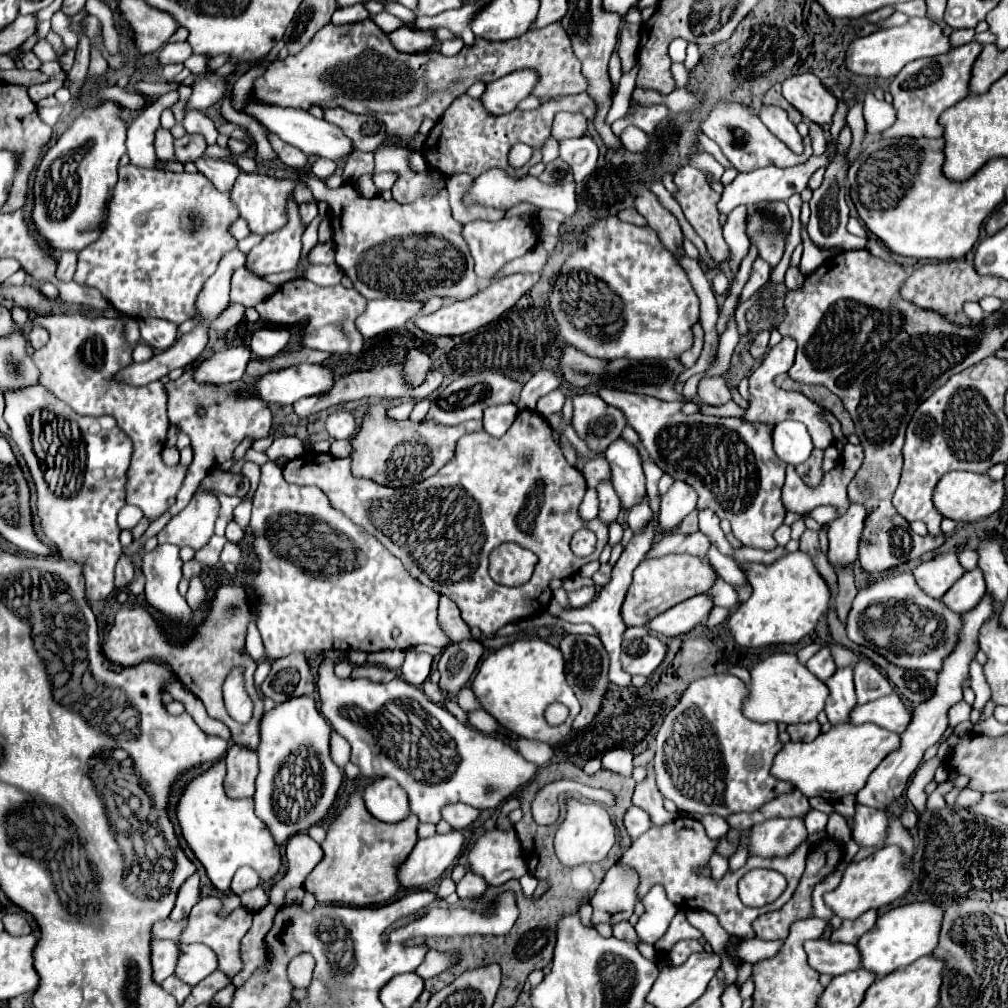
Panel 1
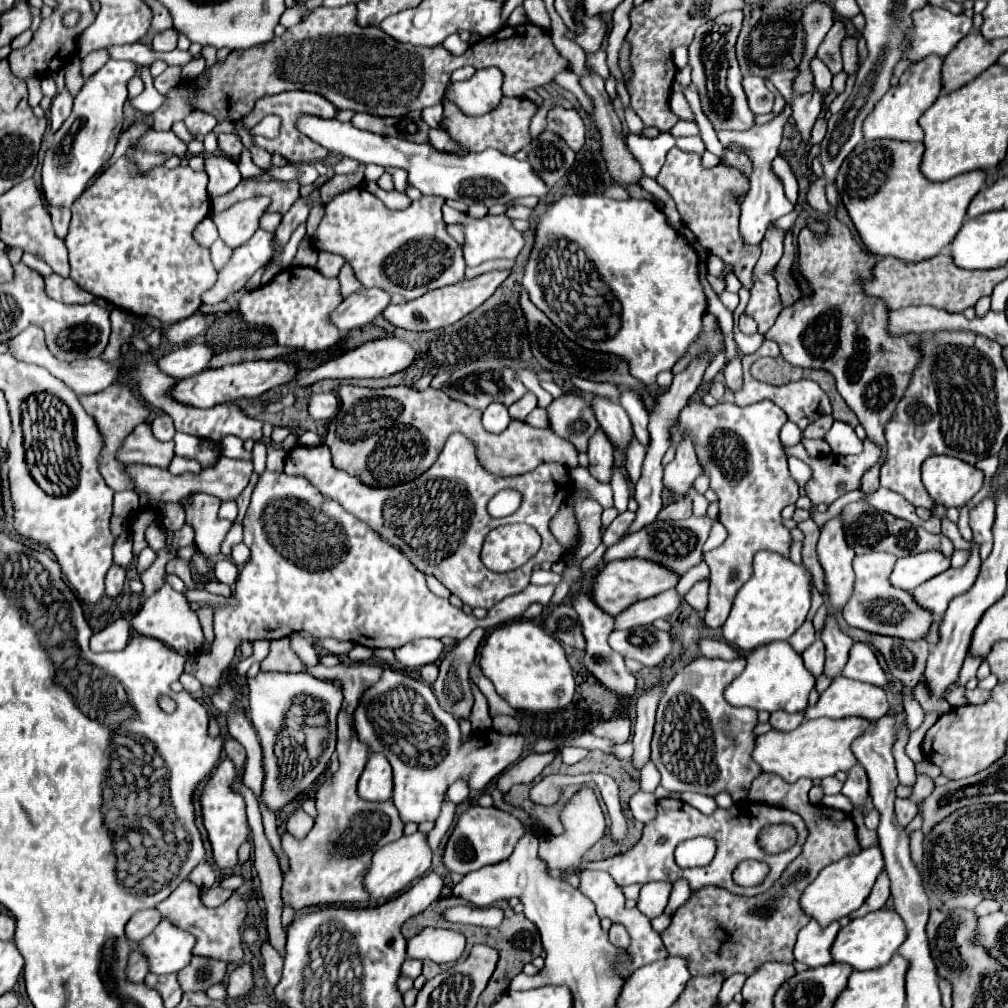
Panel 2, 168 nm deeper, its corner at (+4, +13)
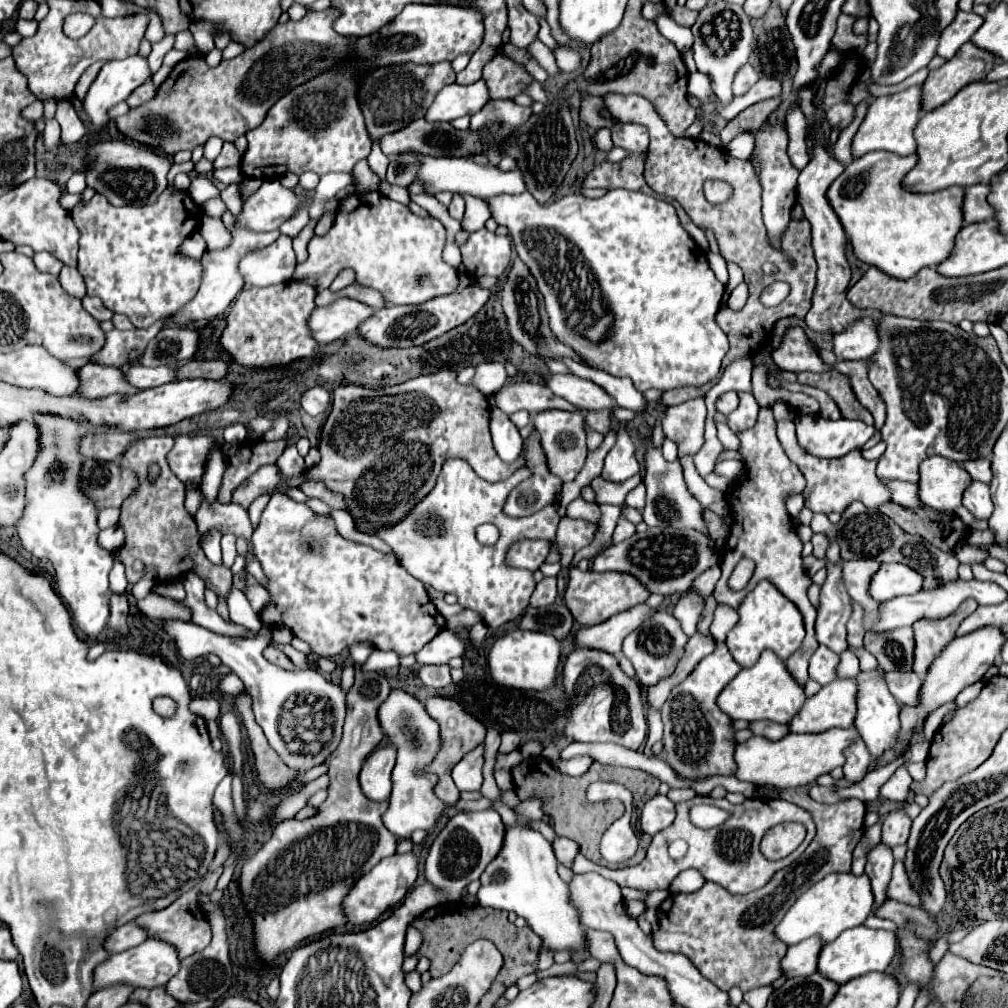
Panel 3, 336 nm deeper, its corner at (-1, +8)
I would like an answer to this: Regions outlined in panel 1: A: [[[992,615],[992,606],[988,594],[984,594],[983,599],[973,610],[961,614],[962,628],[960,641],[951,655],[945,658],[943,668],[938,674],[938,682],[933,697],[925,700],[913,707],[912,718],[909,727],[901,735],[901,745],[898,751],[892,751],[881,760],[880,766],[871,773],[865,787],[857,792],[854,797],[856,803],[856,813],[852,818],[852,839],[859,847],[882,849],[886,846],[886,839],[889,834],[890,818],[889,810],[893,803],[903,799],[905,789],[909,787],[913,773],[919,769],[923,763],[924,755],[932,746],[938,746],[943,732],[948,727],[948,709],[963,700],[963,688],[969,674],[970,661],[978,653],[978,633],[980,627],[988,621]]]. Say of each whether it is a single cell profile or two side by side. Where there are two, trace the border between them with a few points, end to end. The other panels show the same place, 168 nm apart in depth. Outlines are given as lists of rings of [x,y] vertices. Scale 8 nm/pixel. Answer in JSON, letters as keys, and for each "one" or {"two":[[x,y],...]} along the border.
{"A":{"two":[[856,804],[871,806],[886,811]]}}

